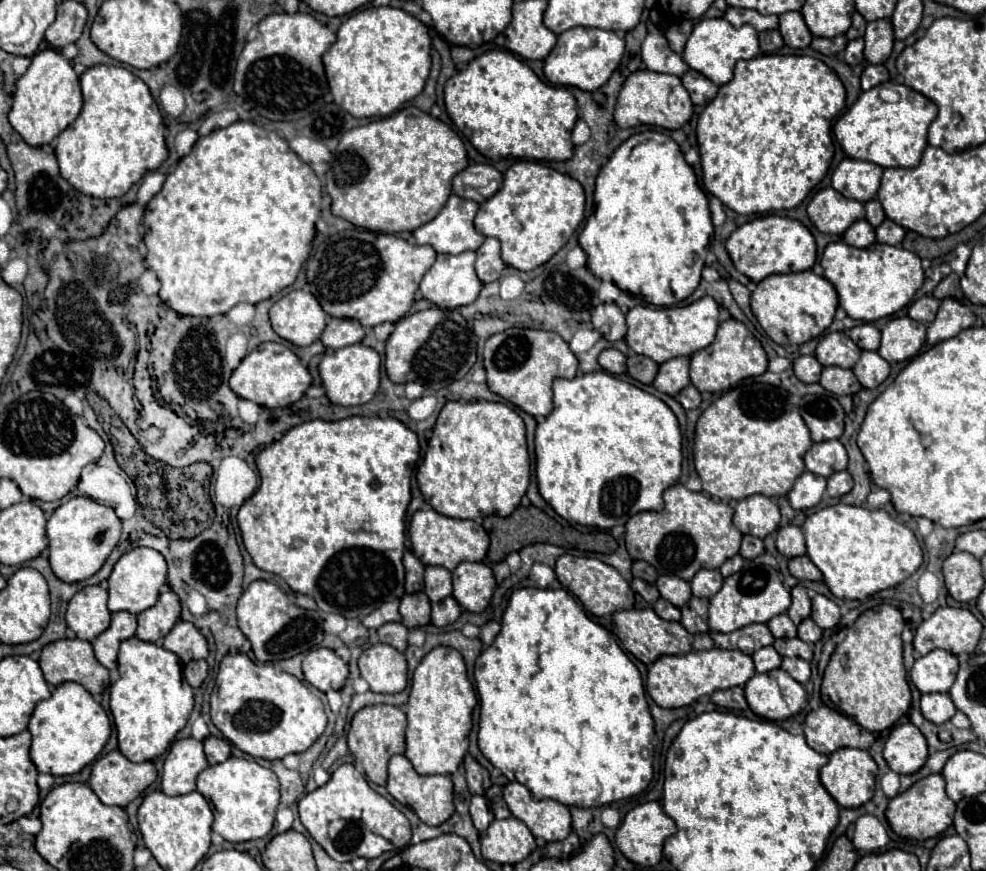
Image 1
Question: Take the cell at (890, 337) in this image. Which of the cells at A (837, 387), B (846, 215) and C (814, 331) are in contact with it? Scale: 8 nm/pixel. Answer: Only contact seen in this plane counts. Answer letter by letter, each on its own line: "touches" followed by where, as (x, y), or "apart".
A: apart
B: apart
C: apart

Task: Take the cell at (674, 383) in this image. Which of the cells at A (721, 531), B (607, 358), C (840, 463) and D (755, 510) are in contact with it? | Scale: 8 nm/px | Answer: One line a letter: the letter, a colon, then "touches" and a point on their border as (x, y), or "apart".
A: apart
B: apart
C: apart
D: apart

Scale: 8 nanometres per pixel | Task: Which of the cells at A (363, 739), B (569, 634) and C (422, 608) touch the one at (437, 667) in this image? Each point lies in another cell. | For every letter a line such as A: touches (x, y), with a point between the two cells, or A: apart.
A: touches (405, 729)
B: touches (476, 693)
C: apart

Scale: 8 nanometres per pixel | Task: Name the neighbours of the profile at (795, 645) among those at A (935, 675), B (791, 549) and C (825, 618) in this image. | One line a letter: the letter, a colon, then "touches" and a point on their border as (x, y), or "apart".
A: apart
B: apart
C: apart

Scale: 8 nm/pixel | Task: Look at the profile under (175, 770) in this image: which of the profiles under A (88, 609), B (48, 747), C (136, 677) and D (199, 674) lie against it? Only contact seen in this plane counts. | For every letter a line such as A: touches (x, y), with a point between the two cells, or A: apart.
A: apart
B: apart
C: touches (169, 745)
D: apart

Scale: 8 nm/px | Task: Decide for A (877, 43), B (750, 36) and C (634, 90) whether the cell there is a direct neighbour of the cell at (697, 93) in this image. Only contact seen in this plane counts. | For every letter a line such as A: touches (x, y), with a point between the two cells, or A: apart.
A: apart
B: touches (705, 76)
C: touches (687, 92)

